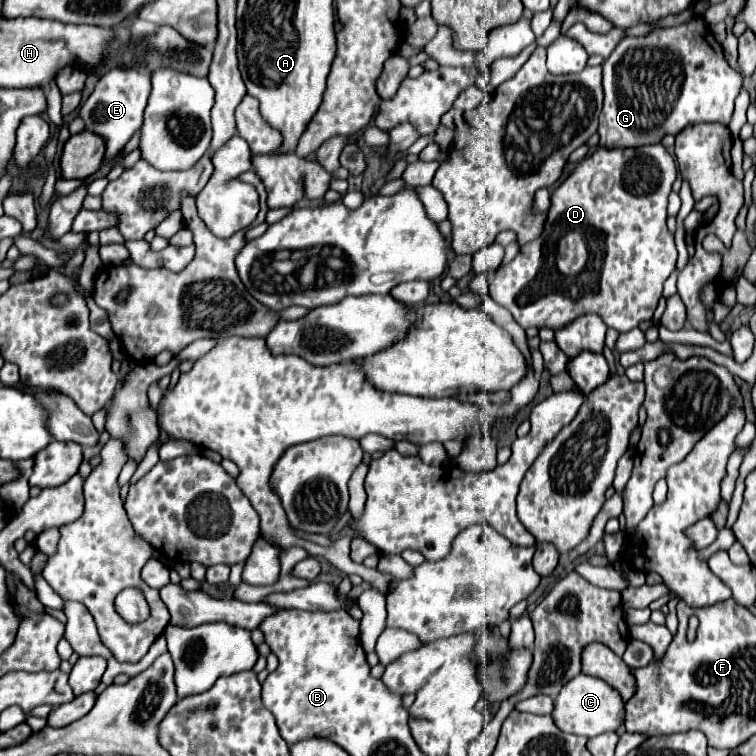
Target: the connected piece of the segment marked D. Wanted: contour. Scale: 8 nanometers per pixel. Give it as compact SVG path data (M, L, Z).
M663 144L641 146L641 148L599 148L595 154L581 160L577 164L575 172L553 192L551 208L549 208L549 220L545 224L545 232L541 234L541 238L537 238L533 244L521 246L517 258L513 262L509 262L507 266L499 268L495 274L487 274L491 300L497 302L499 306L507 308L521 328L529 328L529 326L543 328L543 326L547 326L547 328L555 330L555 328L561 328L561 326L569 324L575 316L585 314L585 312L601 314L605 324L609 328L615 328L617 332L629 332L629 330L637 328L637 324L641 320L647 320L647 318L653 316L653 310L657 308L657 302L659 302L661 292L663 292L663 284L669 278L669 274L673 272L675 262L677 262L677 248L675 248L673 236L667 230L667 198L671 194L671 184L675 182L675 178L677 178L677 166L675 166L671 154L665 150Z

